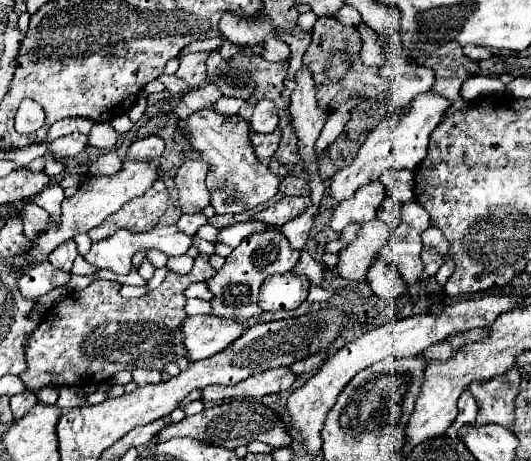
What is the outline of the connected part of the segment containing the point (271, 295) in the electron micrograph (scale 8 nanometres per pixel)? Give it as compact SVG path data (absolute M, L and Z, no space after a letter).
M296 273L272 275L260 287L258 305L270 313L292 311L302 301L306 301L308 287L310 287L310 281L304 275L296 275Z

